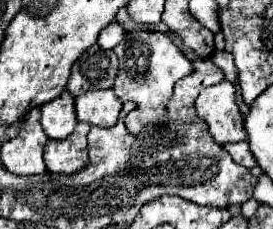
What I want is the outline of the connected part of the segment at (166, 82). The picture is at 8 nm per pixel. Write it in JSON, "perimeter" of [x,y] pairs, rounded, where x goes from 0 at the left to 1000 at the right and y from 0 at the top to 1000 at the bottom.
{"perimeter":[[[469,127],[462,135],[462,162],[440,197],[418,205],[418,231],[432,240],[432,336],[425,336],[425,362],[418,362],[418,406],[432,415],[432,432],[447,450],[462,441],[498,441],[502,467],[484,480],[458,515],[458,546],[480,590],[505,594],[524,572],[546,572],[564,559],[538,559],[520,533],[535,533],[542,520],[542,546],[564,546],[571,520],[586,520],[586,537],[608,537],[608,493],[601,493],[601,459],[608,441],[630,424],[630,389],[637,389],[637,362],[681,328],[703,319],[703,266],[659,231],[659,214],[623,179],[623,162],[608,144],[586,144],[586,135],[535,135],[535,127]]]}

